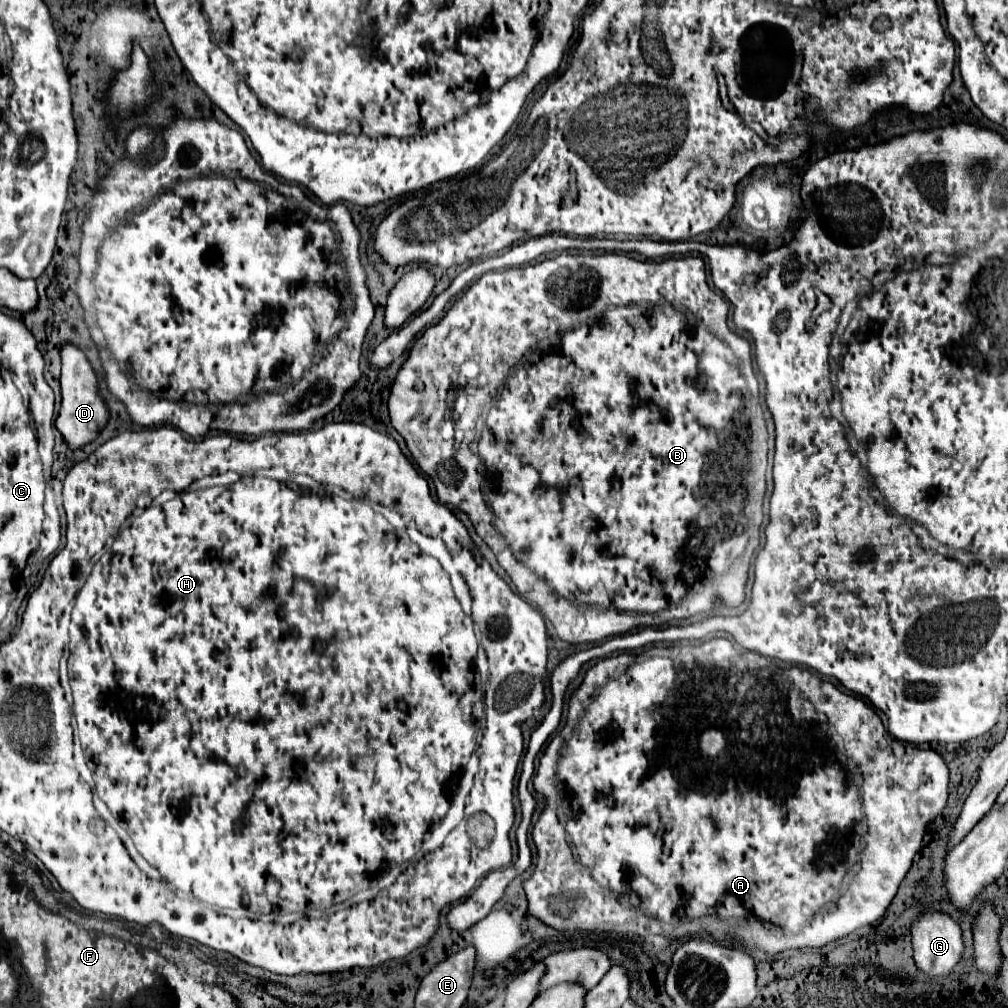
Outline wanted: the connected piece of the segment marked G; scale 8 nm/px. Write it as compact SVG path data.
M926 911L924 917L912 927L912 945L914 945L914 961L920 971L928 977L946 977L954 971L954 967L962 961L964 941L960 927L948 917Z

